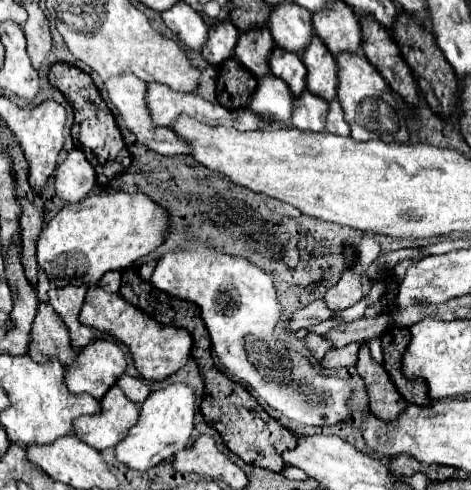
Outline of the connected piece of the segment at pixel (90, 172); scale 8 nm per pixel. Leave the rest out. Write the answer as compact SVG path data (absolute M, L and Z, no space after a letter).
M74 148L56 168L56 194L66 202L80 202L96 186L96 170L82 150Z

